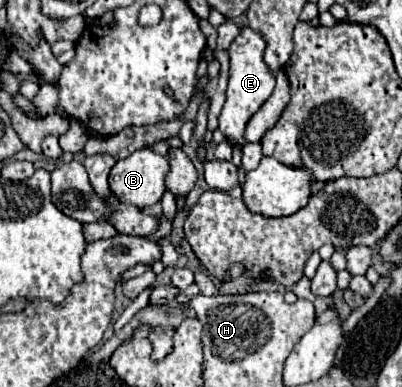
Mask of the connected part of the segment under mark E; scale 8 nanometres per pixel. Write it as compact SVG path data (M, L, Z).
M246 27L240 31L240 35L232 41L230 49L230 83L226 91L226 103L220 113L220 133L226 137L226 141L232 147L244 147L244 129L250 117L262 107L262 103L272 95L274 91L274 75L266 67L262 55L264 55L264 39L254 29Z

